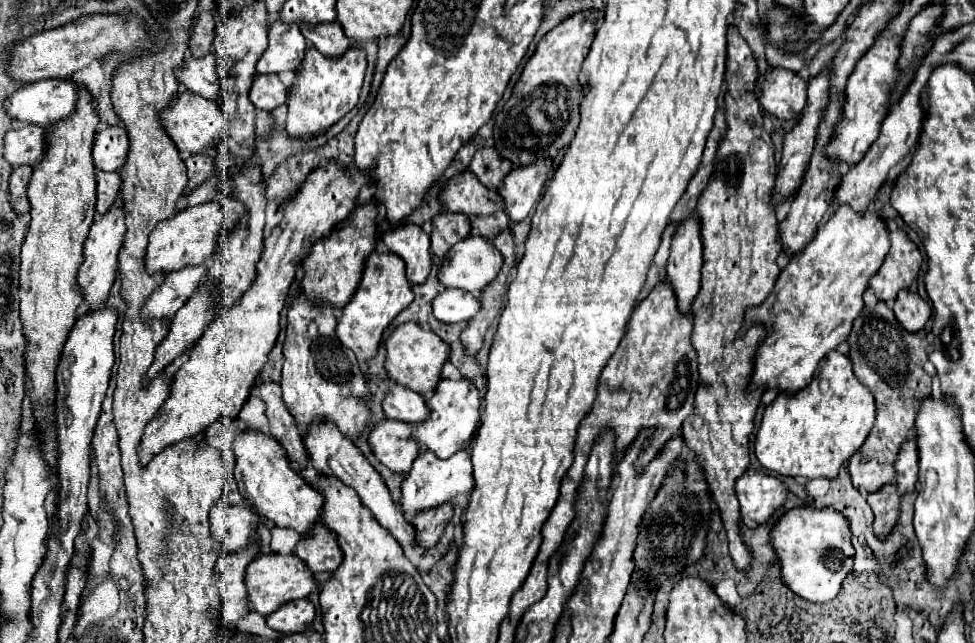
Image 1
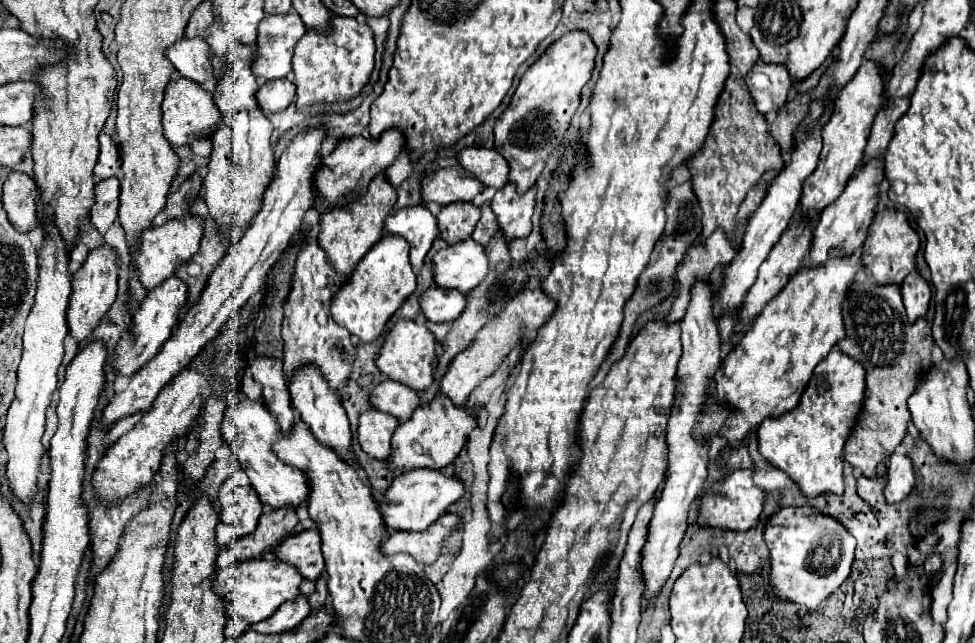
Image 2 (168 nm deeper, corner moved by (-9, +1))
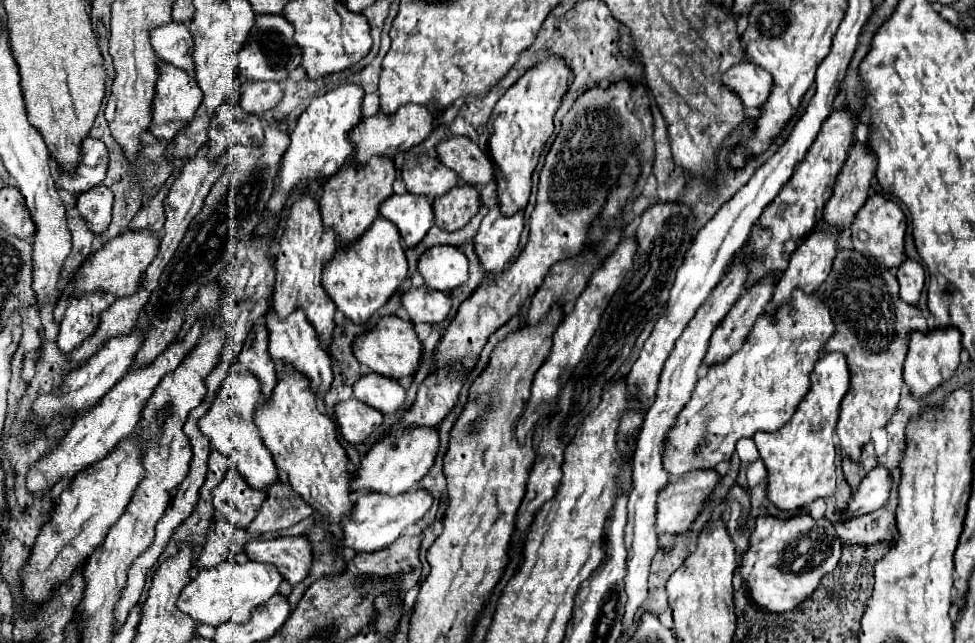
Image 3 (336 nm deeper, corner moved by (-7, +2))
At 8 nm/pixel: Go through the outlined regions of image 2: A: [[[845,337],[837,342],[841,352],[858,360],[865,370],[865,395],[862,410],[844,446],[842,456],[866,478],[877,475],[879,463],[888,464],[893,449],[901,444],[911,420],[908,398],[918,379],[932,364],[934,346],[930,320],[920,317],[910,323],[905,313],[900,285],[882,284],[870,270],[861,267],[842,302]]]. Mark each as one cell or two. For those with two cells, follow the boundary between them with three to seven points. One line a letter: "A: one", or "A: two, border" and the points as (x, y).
A: one

